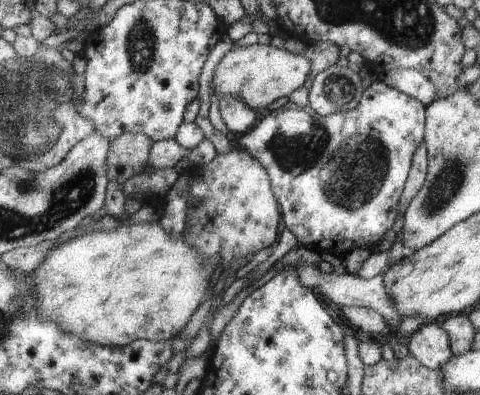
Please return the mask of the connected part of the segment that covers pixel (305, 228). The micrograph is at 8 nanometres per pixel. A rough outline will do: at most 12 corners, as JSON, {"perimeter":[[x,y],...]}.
{"perimeter":[[377,80],[228,134],[334,261],[393,228],[422,102]]}

